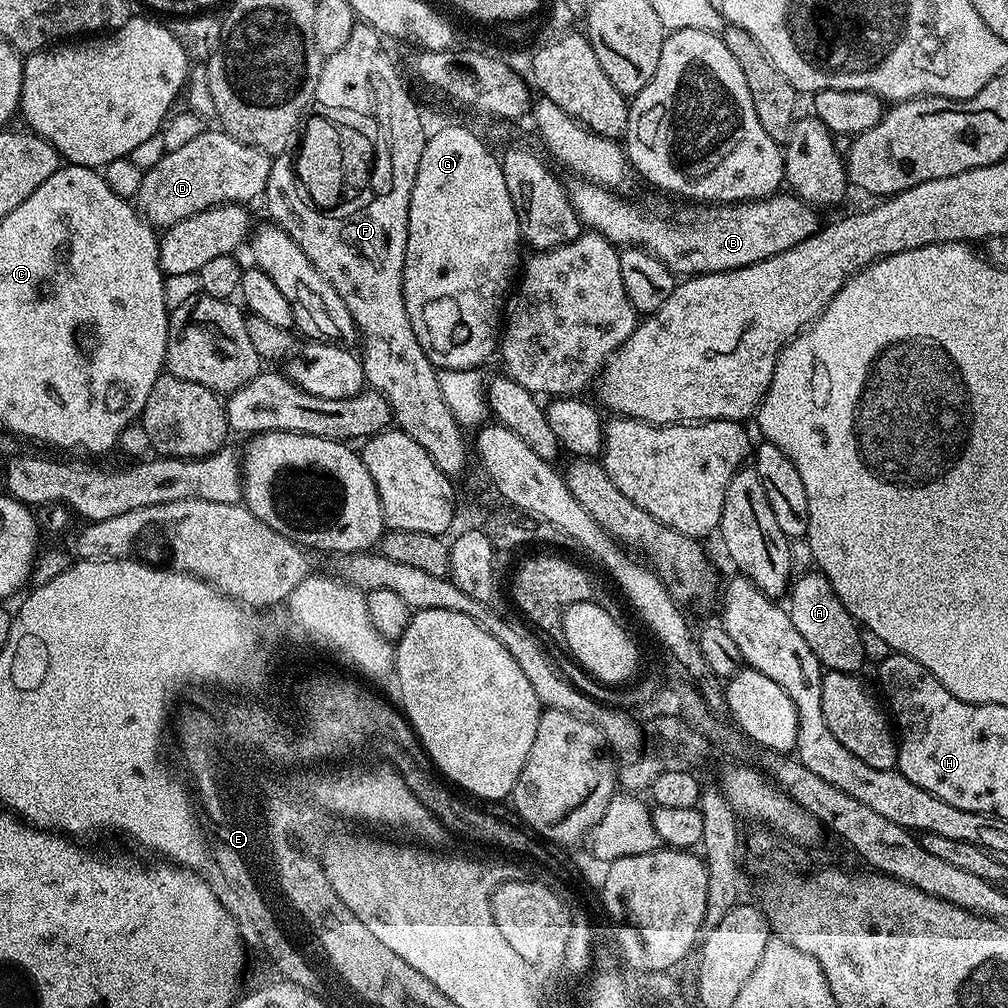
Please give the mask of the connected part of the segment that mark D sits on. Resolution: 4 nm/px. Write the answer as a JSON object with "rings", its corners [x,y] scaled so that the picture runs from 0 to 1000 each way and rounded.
{"rings":[[[202,129],[194,137],[186,141],[172,151],[163,151],[160,159],[150,168],[144,170],[141,177],[141,188],[137,188],[133,199],[134,205],[148,222],[162,228],[171,222],[181,220],[200,208],[215,206],[217,202],[249,203],[249,198],[257,199],[262,193],[264,177],[272,170],[271,156],[265,155],[260,149],[252,145],[244,145],[236,141],[227,131],[221,129]]]}

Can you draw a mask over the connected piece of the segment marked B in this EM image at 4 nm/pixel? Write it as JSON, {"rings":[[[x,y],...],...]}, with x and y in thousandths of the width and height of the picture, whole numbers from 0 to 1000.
{"rings":[[[571,181],[571,184],[566,184],[565,193],[569,208],[580,227],[597,232],[604,240],[612,244],[640,246],[642,250],[652,254],[666,270],[679,276],[693,274],[699,270],[719,270],[736,264],[744,264],[768,252],[776,252],[776,248],[784,248],[792,244],[792,240],[804,236],[812,228],[811,207],[805,202],[799,202],[789,192],[781,192],[782,194],[767,192],[760,198],[744,198],[736,202],[703,204],[687,200],[679,204],[683,206],[673,207],[671,215],[662,214],[659,210],[638,210],[633,203],[618,198],[615,195],[618,193],[612,192],[606,187],[594,187],[592,183]]]}

